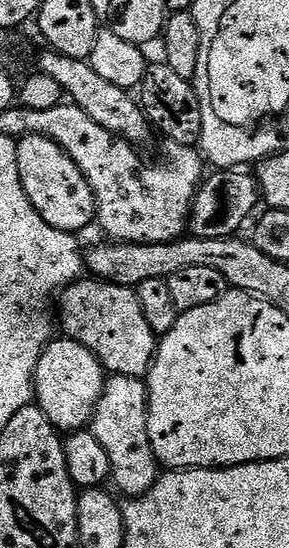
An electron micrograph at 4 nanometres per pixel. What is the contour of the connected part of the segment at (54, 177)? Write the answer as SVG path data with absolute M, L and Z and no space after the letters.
M43 135L21 136L17 144L22 187L36 213L40 213L48 225L71 233L82 233L89 223L93 224L96 219L94 194L76 161L72 161L72 157L68 157L60 145Z

